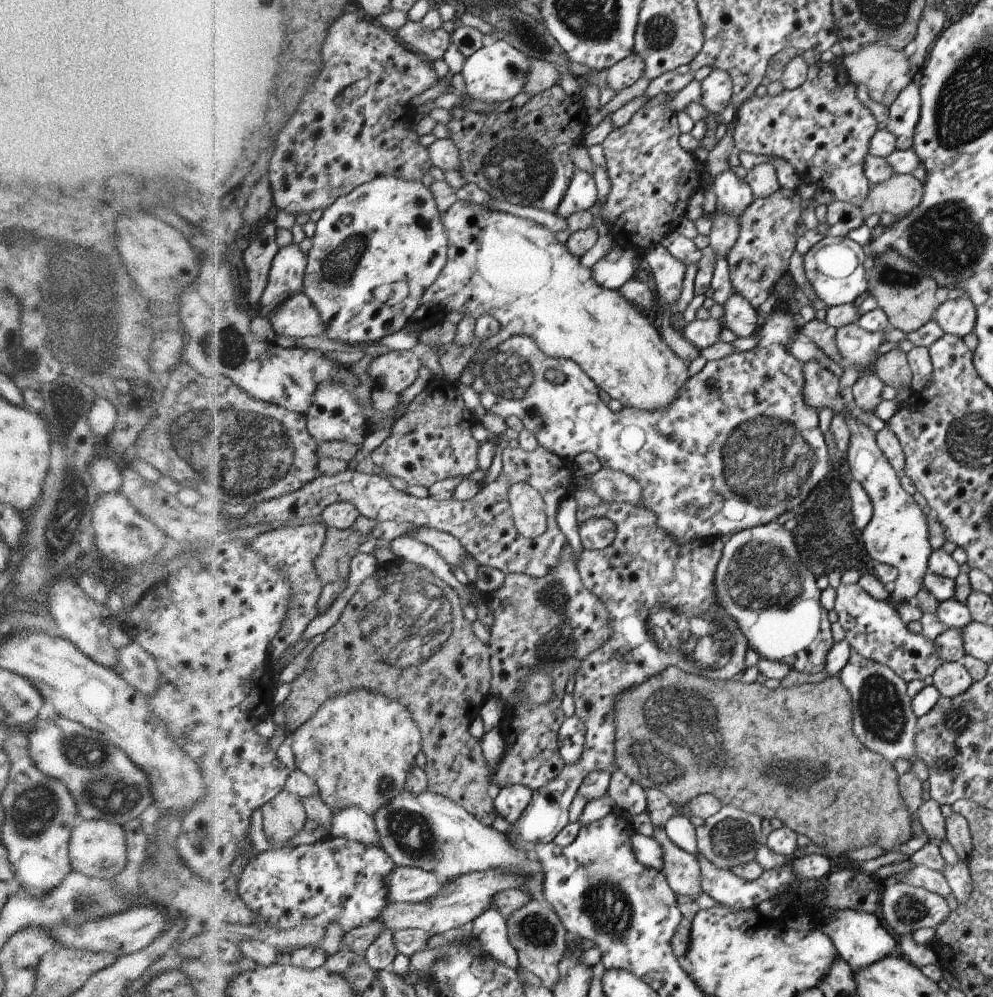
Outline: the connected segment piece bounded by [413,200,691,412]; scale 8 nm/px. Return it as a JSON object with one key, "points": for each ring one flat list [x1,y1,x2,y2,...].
{"points":[[458,200,458,202,448,210,448,214,446,214,445,217,445,225,449,230,449,265,446,266,441,277,436,281,436,284,428,289,421,309,418,310,416,316,413,318,413,323,421,330,444,322,447,318,446,316,452,314,452,312,458,312,458,314,463,315,470,314,470,316,474,316,476,319,480,318,480,316,484,316,484,314,488,314,488,316,496,318,501,328,508,330,511,336,514,336,514,334,526,334,526,336,534,338,534,342,538,344,546,356,550,356,550,358,566,358,566,360,577,362,578,366,581,366,582,370,593,379,598,390,604,390,610,398,620,401,623,407,656,412,656,410,662,410,662,408,670,406,670,404,678,398,678,394,682,394,682,386,686,386,686,382,690,380,688,373,688,368,691,363,690,360,686,362,676,356,676,354,670,350,670,347,660,340,660,334,658,334,656,328,646,320,646,316,642,316,632,304,628,304,626,298,622,298,622,293,618,296,618,290,598,286,598,283,594,282,591,268,580,266,580,258,576,258,574,254,570,254,566,246,560,244,550,230,546,230,544,226,536,224,535,221,524,220,524,218,512,215,511,213,495,211,489,209,489,207,463,200]]}

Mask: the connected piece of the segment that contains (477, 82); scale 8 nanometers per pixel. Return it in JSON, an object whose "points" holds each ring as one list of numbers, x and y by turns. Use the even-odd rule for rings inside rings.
{"points":[[501,39,486,43,468,58,463,58,460,70,466,84,466,94,472,100,480,100,486,104,504,103,504,100,511,100,523,92,528,76,528,57]]}

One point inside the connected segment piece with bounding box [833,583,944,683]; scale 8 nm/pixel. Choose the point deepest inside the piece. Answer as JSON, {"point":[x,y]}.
{"point":[873,627]}

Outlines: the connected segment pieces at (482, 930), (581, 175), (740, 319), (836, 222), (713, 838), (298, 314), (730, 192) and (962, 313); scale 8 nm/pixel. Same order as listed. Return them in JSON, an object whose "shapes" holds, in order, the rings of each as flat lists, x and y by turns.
{"shapes":[[[488,909,475,918,472,921,472,934,492,958,512,970,520,968,517,952,508,938,506,919,498,910]],[[576,169,555,214,568,220,572,214,592,207,597,200,596,195,594,177,586,171]],[[732,291,726,300,724,315,721,317,724,328,729,328,740,338,750,338,759,330,756,308,746,298]],[[833,201,827,206,826,216,826,237,846,237,846,235,855,228,864,224,865,218,863,217,860,206,854,206,850,202]],[[733,805,722,806,714,816,705,818,704,823,696,827,698,854,720,870,731,871,738,864,755,861,757,847,767,844,767,839,760,830,760,817]],[[305,292,294,294,288,302,278,306,271,320,277,334,296,338,328,336,328,324,314,300]],[[731,169,724,170,713,180,712,187,717,198,714,212,730,214,730,216,736,216,739,219,750,208,750,204,754,202,755,196,752,188,748,186,745,179,736,176]],[[961,295,955,300,945,300,938,306,934,320,940,325,944,334,964,338,974,330,977,324,977,306,968,295]]]}

